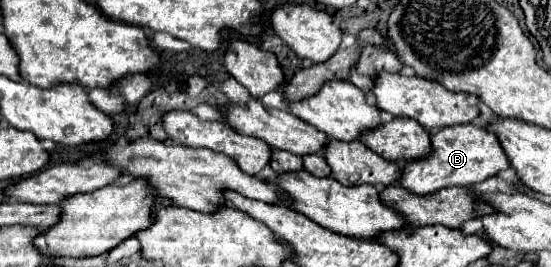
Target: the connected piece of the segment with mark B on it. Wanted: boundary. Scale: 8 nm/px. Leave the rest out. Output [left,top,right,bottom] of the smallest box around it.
[399,124,509,194]

